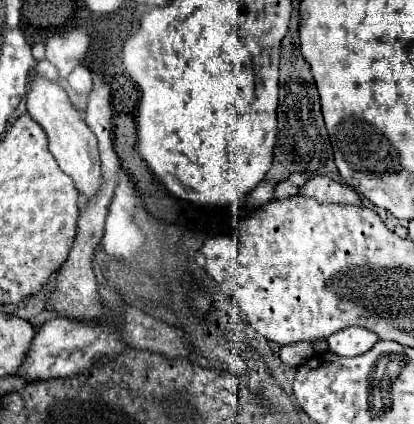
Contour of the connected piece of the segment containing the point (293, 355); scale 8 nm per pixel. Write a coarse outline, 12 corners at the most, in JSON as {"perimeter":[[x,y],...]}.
{"perimeter":[[312,343],[282,347],[282,361],[298,367],[314,353]]}

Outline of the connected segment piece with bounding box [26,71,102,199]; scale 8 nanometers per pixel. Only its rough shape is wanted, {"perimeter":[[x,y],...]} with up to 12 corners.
{"perimeter":[[32,71],[28,115],[88,199],[102,183],[96,137],[66,91]]}

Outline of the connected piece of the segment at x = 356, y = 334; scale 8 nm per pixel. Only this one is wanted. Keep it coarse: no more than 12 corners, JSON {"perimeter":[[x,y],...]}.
{"perimeter":[[346,327],[328,337],[330,351],[358,357],[374,347],[378,335]]}

